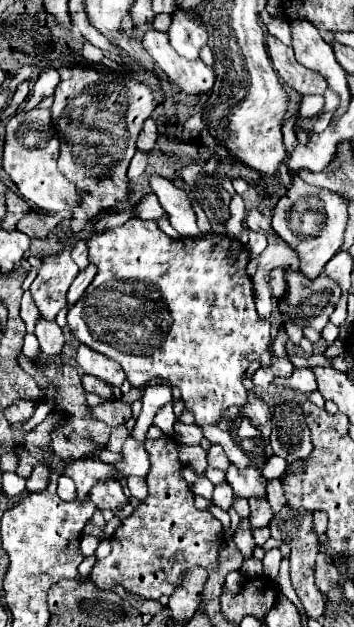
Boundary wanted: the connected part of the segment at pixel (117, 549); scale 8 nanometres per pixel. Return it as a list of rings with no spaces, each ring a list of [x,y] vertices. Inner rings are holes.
[[[172,437],[148,439],[144,447],[152,463],[146,477],[148,497],[110,537],[112,553],[96,561],[90,581],[102,589],[120,585],[144,599],[158,599],[172,595],[188,569],[204,567],[208,573],[214,571],[218,551],[224,543],[224,527],[212,513],[194,507],[194,493],[180,475],[182,463],[178,461],[176,441]]]

